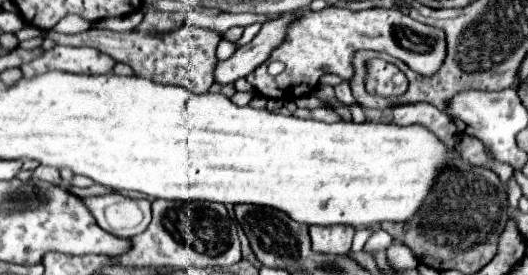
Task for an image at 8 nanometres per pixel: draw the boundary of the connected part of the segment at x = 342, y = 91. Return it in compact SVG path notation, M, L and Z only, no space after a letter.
M342 81L340 85L334 87L334 97L336 97L340 103L344 103L344 105L352 105L352 103L354 103L352 91L350 91L350 87L348 87L346 81Z

